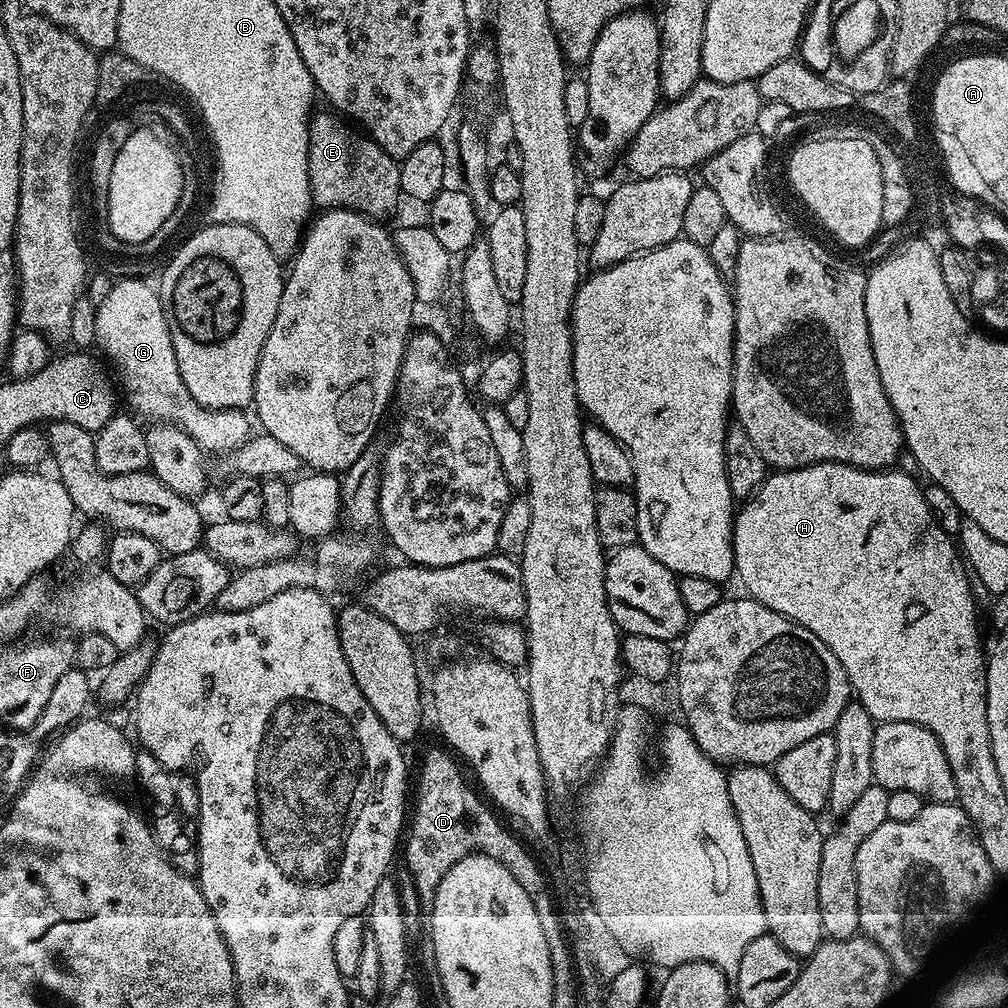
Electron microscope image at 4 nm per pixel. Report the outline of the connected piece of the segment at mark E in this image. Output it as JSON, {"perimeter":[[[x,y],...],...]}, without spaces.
{"perimeter":[[[313,111],[308,126],[308,185],[313,201],[328,200],[328,208],[348,208],[351,212],[369,216],[371,220],[388,222],[399,210],[400,200],[402,201],[400,164],[393,156],[386,154],[386,150],[382,150],[382,146],[378,146],[378,142],[374,142],[371,136],[357,130],[335,111],[327,111]]]}

